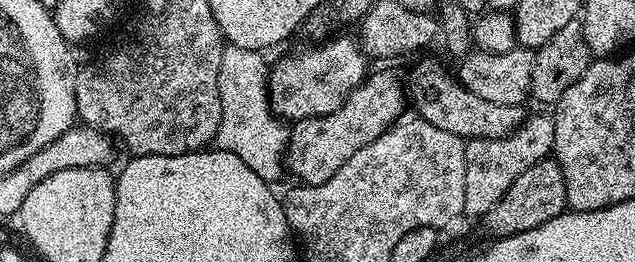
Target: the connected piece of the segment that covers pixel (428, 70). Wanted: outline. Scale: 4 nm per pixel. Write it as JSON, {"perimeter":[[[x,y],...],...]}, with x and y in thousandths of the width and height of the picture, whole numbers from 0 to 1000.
{"perimeter":[[[682,221],[663,225],[647,267],[644,313],[641,298],[641,351],[650,408],[657,424],[655,439],[668,454],[669,466],[680,473],[685,489],[693,489],[698,504],[721,515],[729,531],[742,527],[789,527],[794,511],[803,511],[814,492],[830,447],[830,420],[825,401],[806,405],[805,397],[780,397],[773,382],[762,382],[748,355],[734,340],[731,324],[704,267],[691,233]]]}

